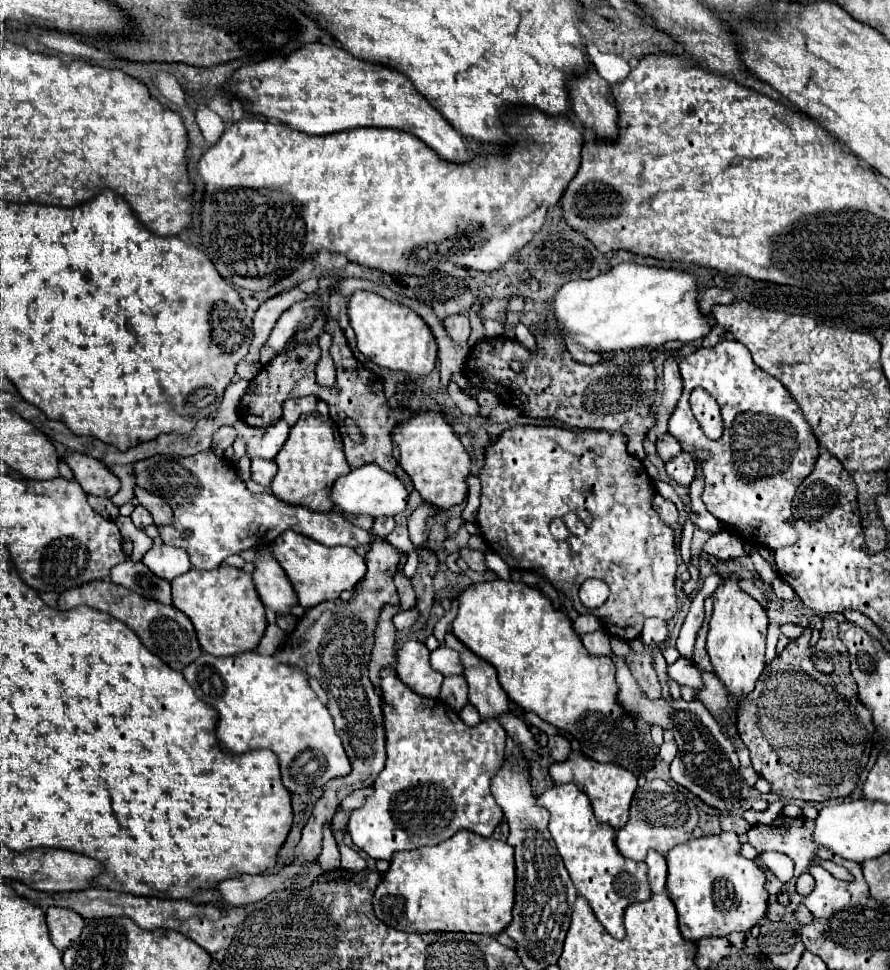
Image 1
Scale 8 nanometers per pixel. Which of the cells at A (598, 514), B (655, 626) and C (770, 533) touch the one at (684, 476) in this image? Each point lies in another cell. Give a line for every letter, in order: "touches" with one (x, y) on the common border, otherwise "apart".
A: apart
B: apart
C: touches (693, 460)

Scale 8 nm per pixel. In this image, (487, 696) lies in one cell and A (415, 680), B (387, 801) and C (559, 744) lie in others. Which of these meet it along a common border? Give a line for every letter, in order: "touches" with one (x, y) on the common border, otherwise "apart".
A: apart
B: touches (490, 719)
C: apart

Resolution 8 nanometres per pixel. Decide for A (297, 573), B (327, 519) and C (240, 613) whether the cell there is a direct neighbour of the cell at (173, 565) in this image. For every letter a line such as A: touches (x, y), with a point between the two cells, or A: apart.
A: apart
B: touches (183, 549)
C: touches (181, 574)

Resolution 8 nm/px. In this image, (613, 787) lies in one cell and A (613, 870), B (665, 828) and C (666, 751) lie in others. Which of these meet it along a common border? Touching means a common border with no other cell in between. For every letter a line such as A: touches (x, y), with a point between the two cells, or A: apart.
A: touches (589, 801)
B: touches (630, 805)
C: apart

